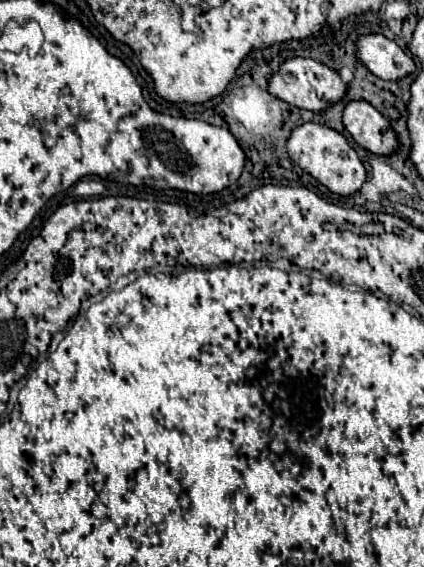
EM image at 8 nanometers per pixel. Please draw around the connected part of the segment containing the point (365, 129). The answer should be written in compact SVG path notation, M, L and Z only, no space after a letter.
M364 99L346 103L342 123L352 139L370 153L390 155L398 147L396 133L392 131L388 119Z

